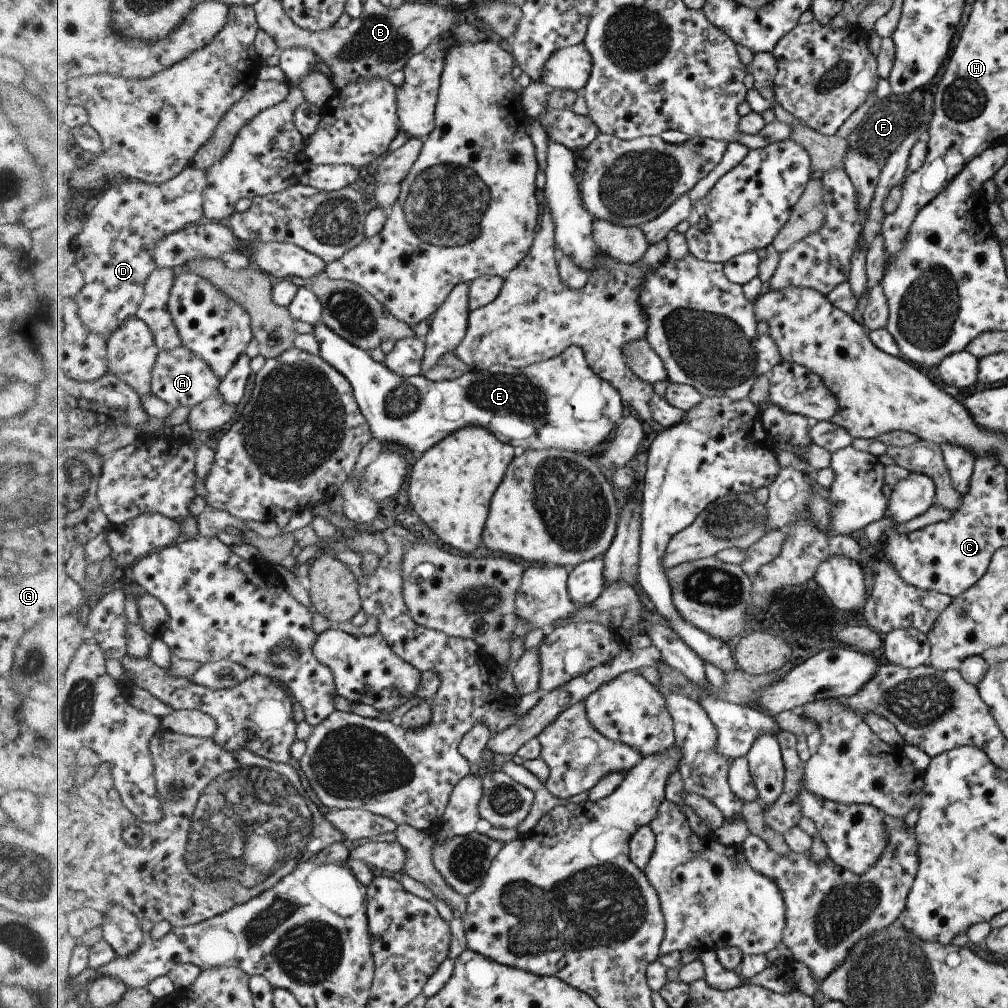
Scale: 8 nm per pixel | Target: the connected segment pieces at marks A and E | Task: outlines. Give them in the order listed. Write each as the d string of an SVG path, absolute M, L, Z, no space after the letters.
M182 345L176 350L160 352L154 369L152 394L175 409L179 406L193 408L211 398L213 394L219 394L221 382L223 380L205 358L200 358L189 347Z
M323 322L313 329L313 334L321 346L319 355L335 370L339 370L339 373L345 374L345 378L355 388L356 402L359 402L359 407L367 416L374 438L381 440L383 444L388 442L406 446L413 452L421 452L422 455L443 442L445 438L449 438L451 434L457 433L457 430L463 430L467 426L487 428L501 442L510 443L515 448L523 446L541 450L551 448L575 453L589 452L595 450L613 434L617 422L625 412L619 390L595 374L580 347L567 348L557 358L524 368L516 368L513 364L495 364L491 369L474 370L454 380L431 381L424 374L410 378L397 375L384 363L376 362L370 352L351 344Z

